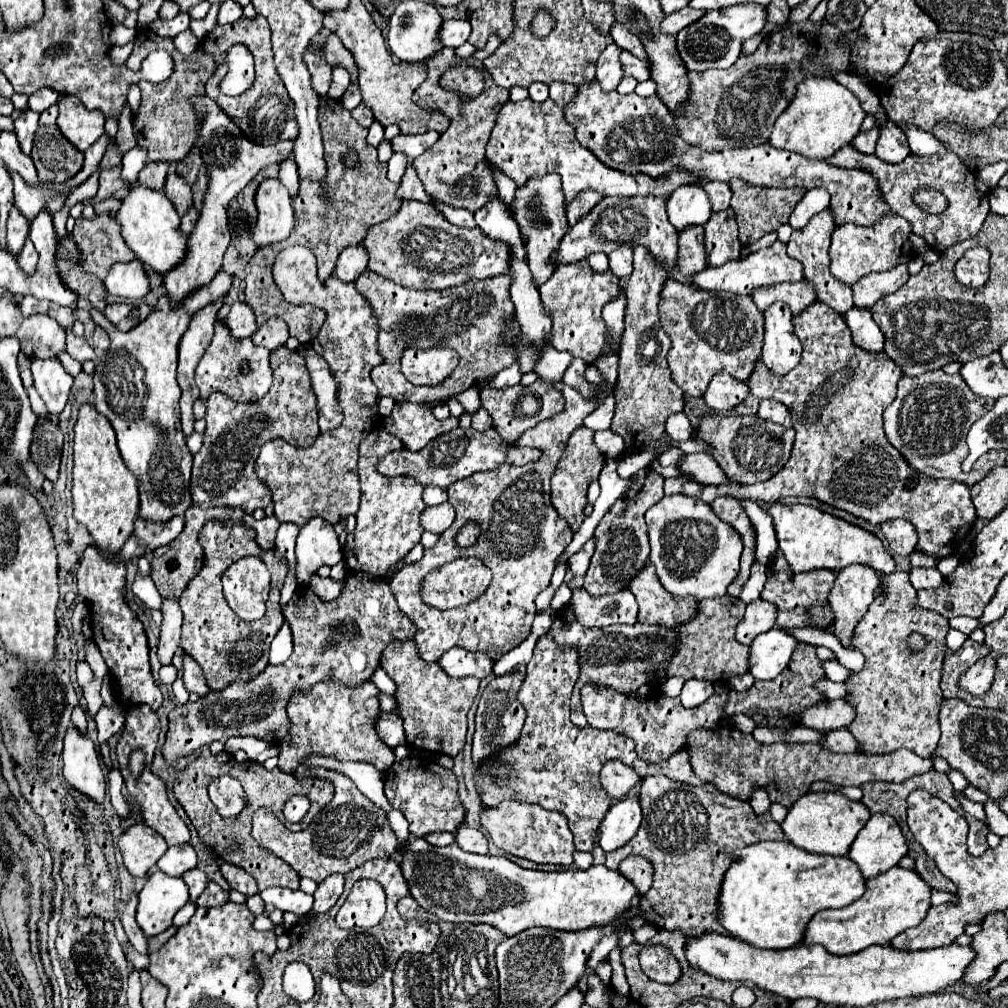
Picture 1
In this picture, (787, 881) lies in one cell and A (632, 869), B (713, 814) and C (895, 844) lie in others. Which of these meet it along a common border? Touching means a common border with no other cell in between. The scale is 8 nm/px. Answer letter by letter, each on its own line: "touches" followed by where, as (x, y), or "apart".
A: apart
B: touches (724, 876)
C: touches (857, 865)

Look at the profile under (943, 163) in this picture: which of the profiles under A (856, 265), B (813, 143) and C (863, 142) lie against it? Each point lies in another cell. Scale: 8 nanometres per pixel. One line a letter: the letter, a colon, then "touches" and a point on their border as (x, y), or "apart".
A: touches (903, 217)
B: touches (837, 151)
C: touches (860, 151)

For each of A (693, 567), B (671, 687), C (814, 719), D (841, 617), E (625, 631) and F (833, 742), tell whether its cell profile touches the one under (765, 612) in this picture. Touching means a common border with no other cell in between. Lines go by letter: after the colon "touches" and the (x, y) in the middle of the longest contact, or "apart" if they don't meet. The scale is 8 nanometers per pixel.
A: apart
B: apart
C: apart
D: apart
E: touches (736, 626)
F: apart

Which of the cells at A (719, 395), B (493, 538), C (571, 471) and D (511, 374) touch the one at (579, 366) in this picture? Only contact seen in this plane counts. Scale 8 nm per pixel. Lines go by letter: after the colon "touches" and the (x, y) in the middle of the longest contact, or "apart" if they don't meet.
A: apart
B: touches (579, 392)
C: apart
D: apart

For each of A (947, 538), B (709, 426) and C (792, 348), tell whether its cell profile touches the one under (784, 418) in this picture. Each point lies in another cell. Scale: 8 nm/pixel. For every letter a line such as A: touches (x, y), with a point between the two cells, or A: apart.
A: touches (784, 405)
B: touches (772, 421)
C: apart

